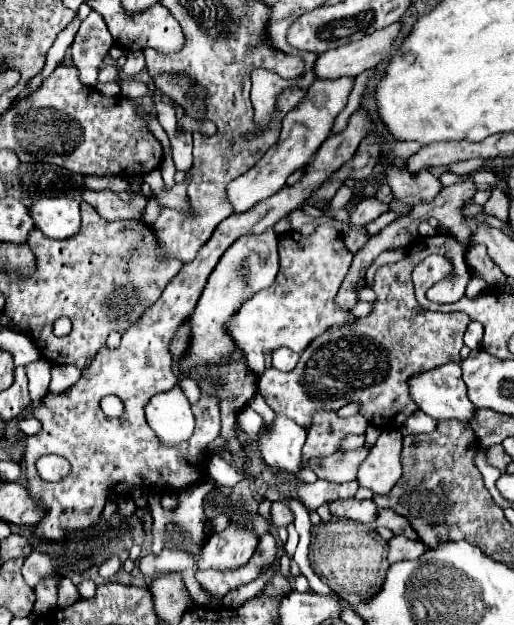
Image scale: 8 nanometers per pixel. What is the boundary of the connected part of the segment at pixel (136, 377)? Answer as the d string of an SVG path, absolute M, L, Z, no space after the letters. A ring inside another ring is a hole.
M366 107L356 109L350 115L350 121L344 131L330 135L312 161L308 163L306 175L292 187L284 187L272 197L260 201L248 209L248 213L232 213L226 217L218 227L216 233L208 239L208 245L200 249L194 261L182 265L176 277L166 285L162 297L142 315L142 319L132 325L120 341L116 349L102 349L90 365L82 371L80 381L64 395L48 393L40 407L36 407L34 417L42 421L42 431L38 435L26 437L24 445L24 459L26 459L26 481L28 491L32 497L40 499L42 509L46 509L46 517L38 523L36 535L40 539L54 539L60 541L66 537L68 531L84 529L88 525L98 523L100 513L104 509L106 497L110 491L126 493L136 487L140 489L160 489L162 493L176 491L180 487L188 487L196 481L206 477L206 459L208 445L220 435L220 413L218 413L218 399L212 395L210 383L200 383L202 397L192 407L196 417L196 429L190 441L182 443L178 449L166 449L158 443L156 435L148 429L144 419L144 405L148 399L160 391L166 391L176 385L176 375L172 371L174 355L170 353L170 341L180 329L180 325L188 319L188 313L194 311L194 305L206 285L208 275L224 255L224 251L242 235L250 233L264 233L268 227L276 225L286 213L298 209L314 189L322 181L328 179L330 173L340 169L344 163L352 159L360 141L374 129L374 123L368 115ZM104 395L118 395L124 401L124 415L122 419L108 419L100 411L100 399ZM56 453L70 461L72 471L58 483L48 483L40 479L34 461L38 457Z

